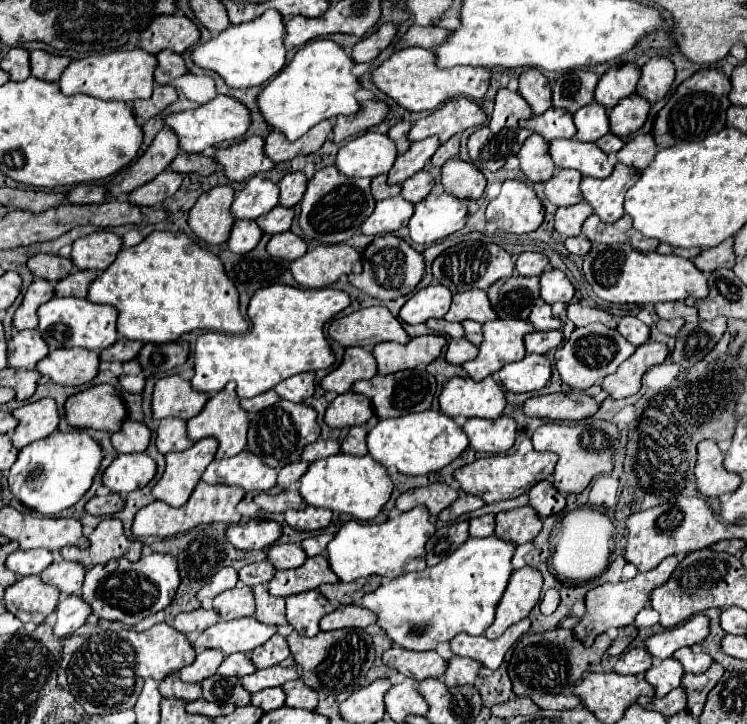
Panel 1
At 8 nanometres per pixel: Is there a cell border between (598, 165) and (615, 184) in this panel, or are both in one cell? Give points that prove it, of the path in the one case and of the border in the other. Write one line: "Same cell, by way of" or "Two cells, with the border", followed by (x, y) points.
Two cells, with the border (582, 177), (593, 177), (598, 179), (607, 178), (607, 176), (610, 176), (612, 174), (614, 166)

